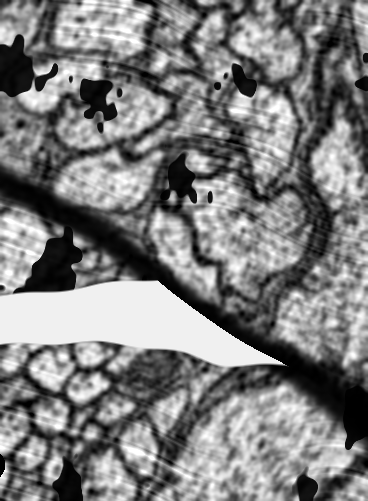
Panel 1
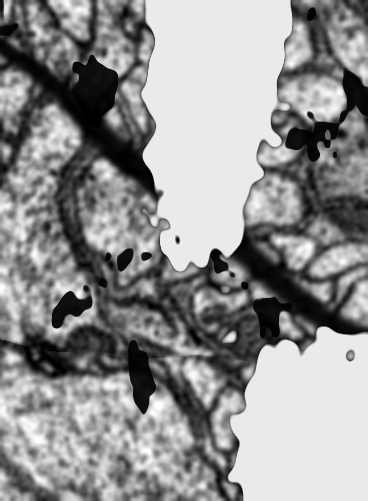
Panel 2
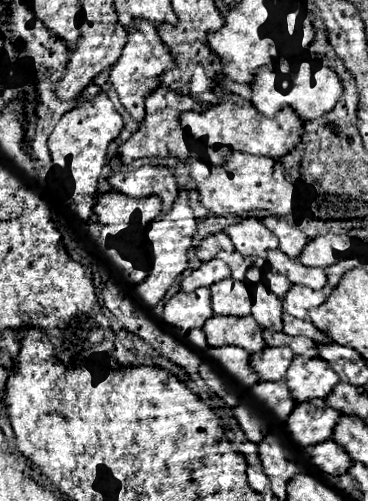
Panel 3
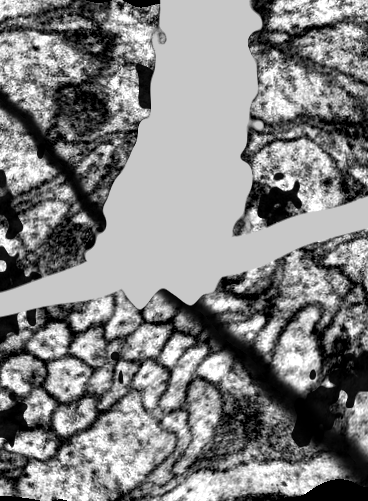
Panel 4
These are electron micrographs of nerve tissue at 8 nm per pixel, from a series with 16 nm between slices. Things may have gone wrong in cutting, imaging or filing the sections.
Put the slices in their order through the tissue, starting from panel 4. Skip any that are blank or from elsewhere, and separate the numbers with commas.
4, 3, 2, 1

